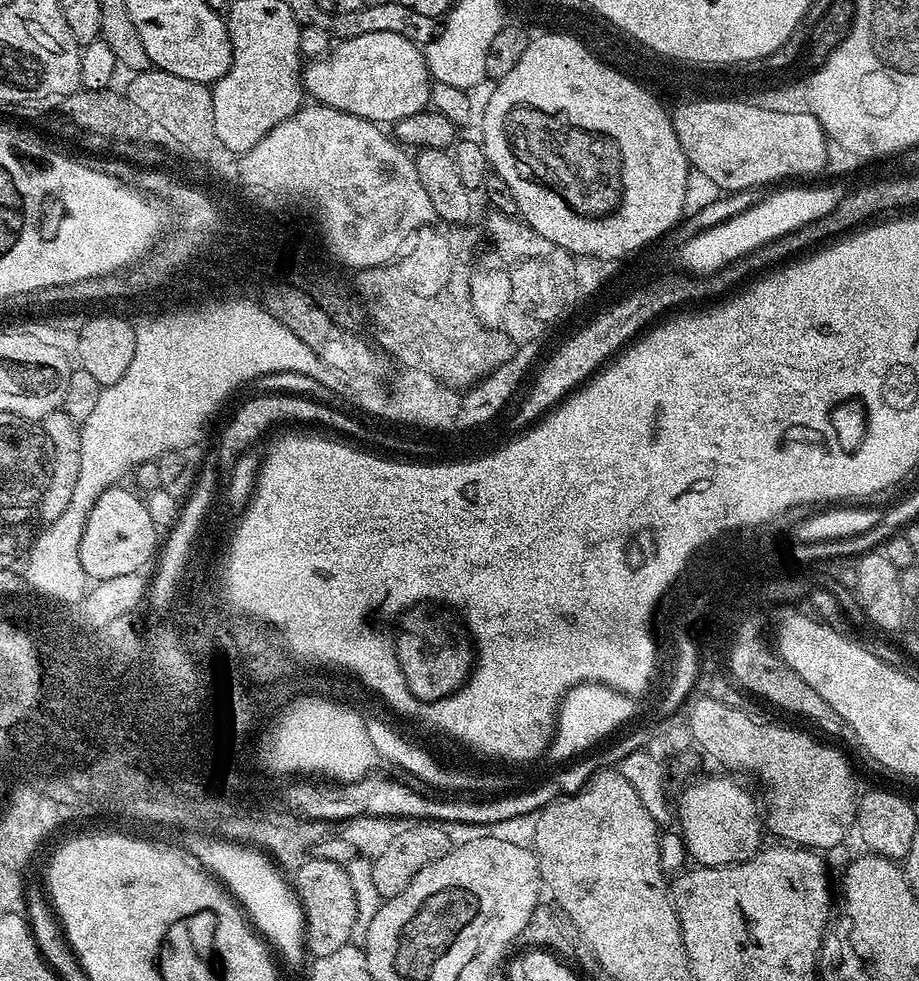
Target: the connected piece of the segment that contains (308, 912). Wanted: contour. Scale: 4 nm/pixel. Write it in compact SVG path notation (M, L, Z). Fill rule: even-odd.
M309 858L294 872L294 891L304 911L304 942L313 957L334 954L352 943L352 931L358 914L354 889L350 887L347 867L333 860Z

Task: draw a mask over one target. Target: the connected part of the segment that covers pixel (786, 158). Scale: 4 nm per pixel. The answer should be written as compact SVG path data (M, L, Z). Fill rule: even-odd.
M692 104L692 108L684 108L680 116L676 116L676 127L679 129L680 140L687 148L686 158L693 169L696 168L705 176L707 183L716 183L725 193L744 192L747 188L756 188L759 184L768 184L771 180L780 180L783 176L808 176L811 172L824 172L828 160L828 143L820 137L816 121L808 120L808 116L777 116L776 112L760 111L760 108L744 108L744 104Z

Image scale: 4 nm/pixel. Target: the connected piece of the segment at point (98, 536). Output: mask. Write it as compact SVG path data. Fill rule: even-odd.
M124 486L107 488L98 502L94 502L86 519L80 544L80 562L85 574L93 581L139 573L144 568L143 564L157 555L158 529L151 521L147 503L135 491L132 492L127 492Z

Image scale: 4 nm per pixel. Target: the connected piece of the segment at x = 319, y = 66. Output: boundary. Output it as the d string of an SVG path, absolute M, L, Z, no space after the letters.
M371 32L341 39L323 58L309 59L303 65L302 79L305 93L313 101L381 126L395 125L402 118L410 118L410 114L425 111L432 99L434 83L428 75L428 63L424 60L421 45L393 32Z

